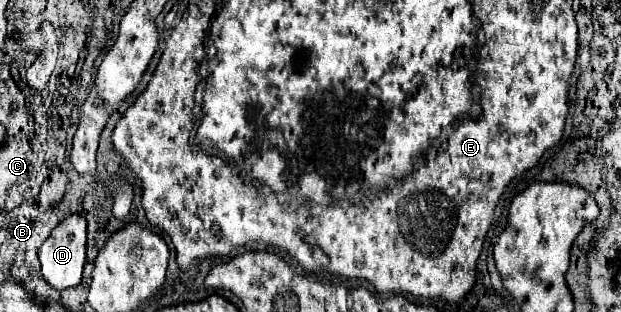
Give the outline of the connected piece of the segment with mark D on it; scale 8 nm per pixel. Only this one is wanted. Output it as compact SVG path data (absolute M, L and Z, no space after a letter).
M74 213L56 225L50 237L38 249L38 259L42 263L42 275L54 289L76 287L82 281L82 269L86 261L86 215Z

